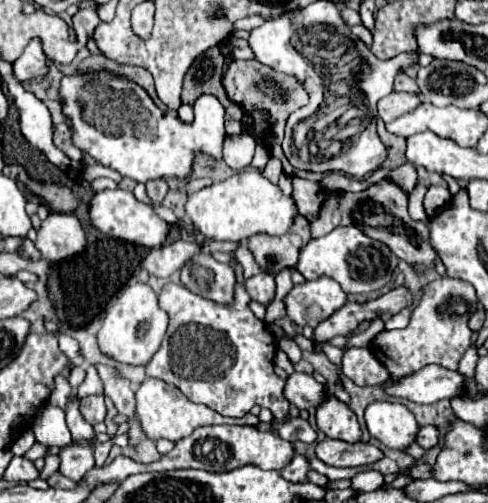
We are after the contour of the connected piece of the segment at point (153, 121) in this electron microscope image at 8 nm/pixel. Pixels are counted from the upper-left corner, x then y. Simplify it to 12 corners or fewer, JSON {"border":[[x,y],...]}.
{"border":[[105,71],[63,77],[73,143],[139,183],[221,159],[225,109],[183,123]]}

